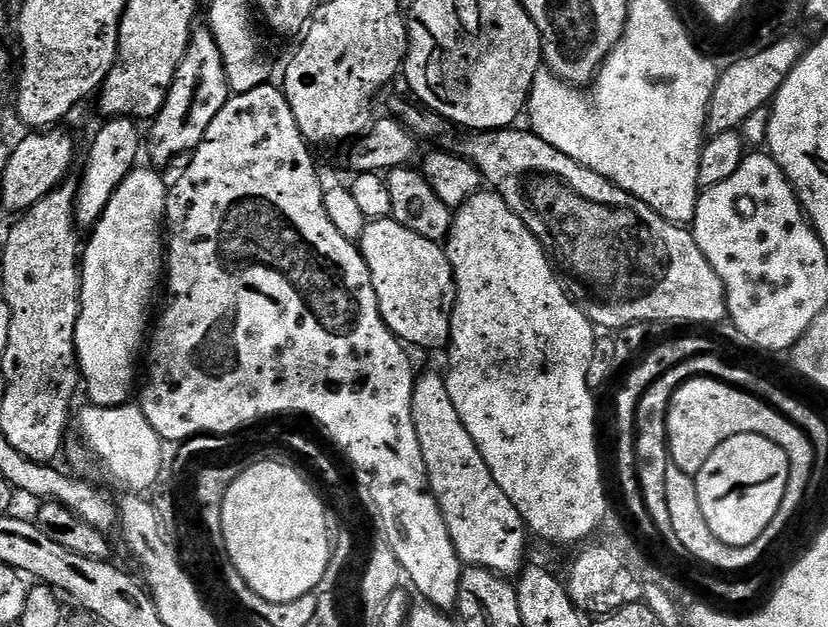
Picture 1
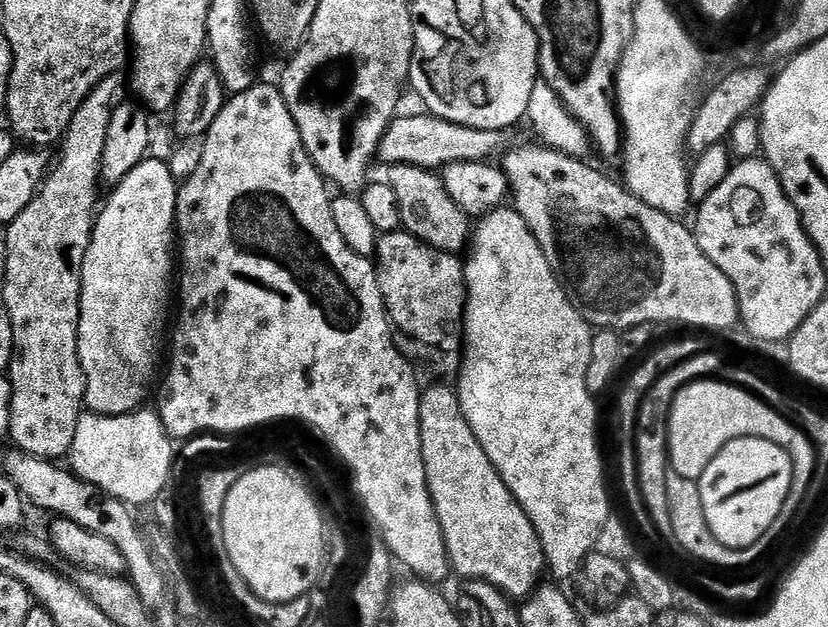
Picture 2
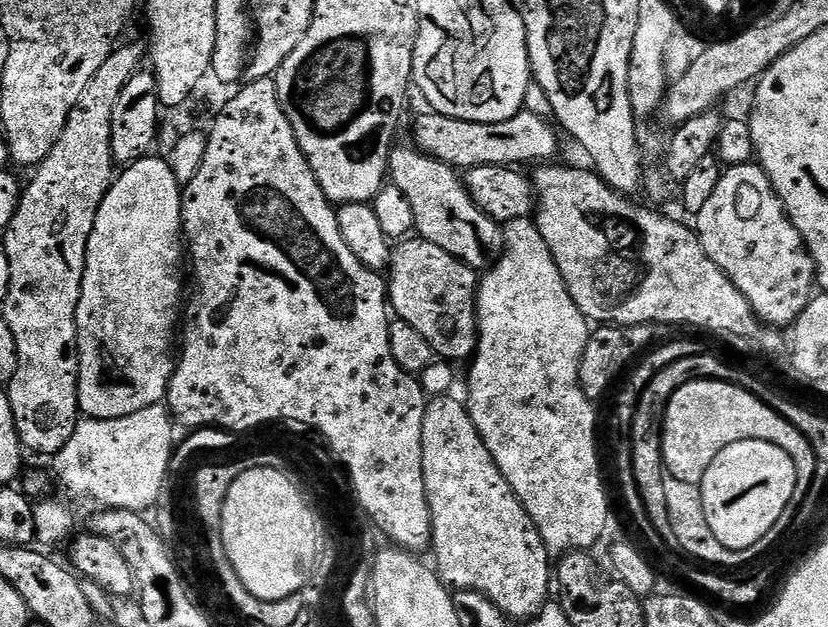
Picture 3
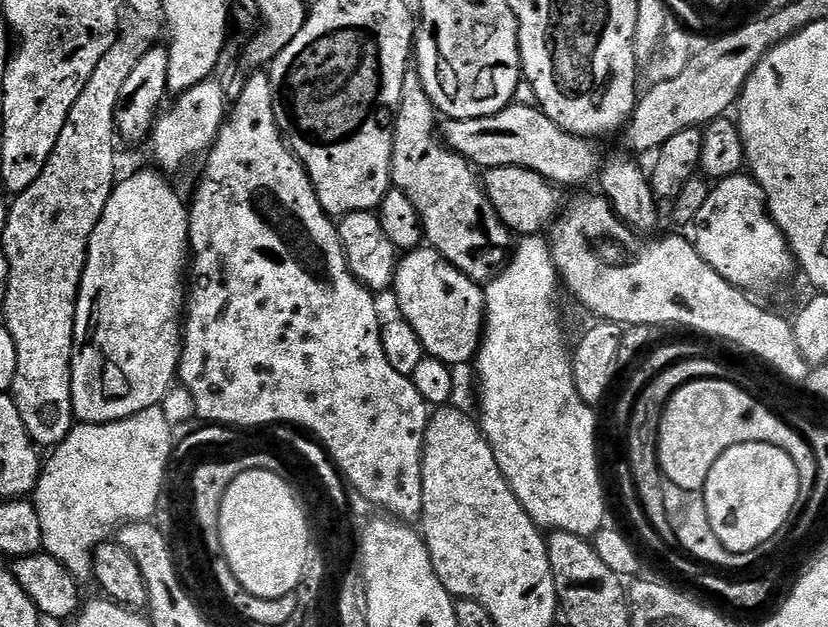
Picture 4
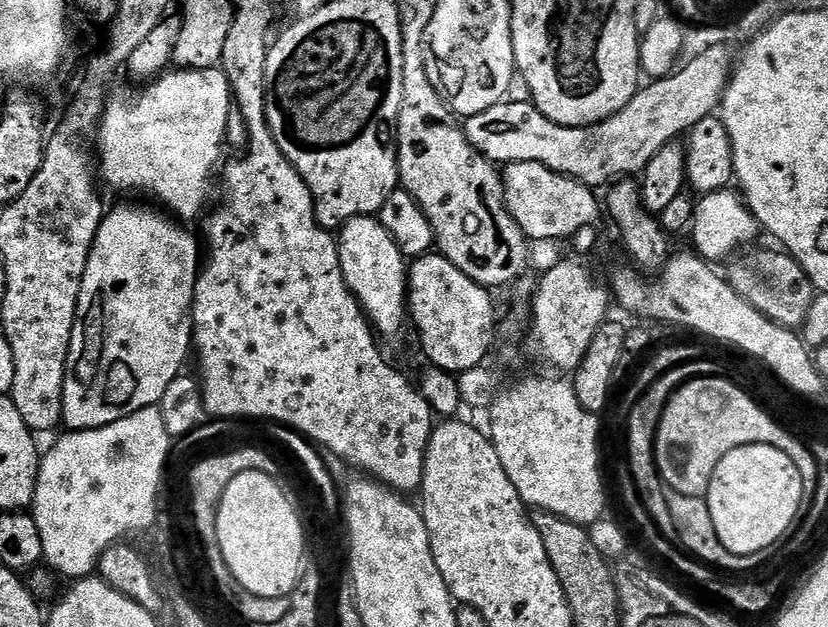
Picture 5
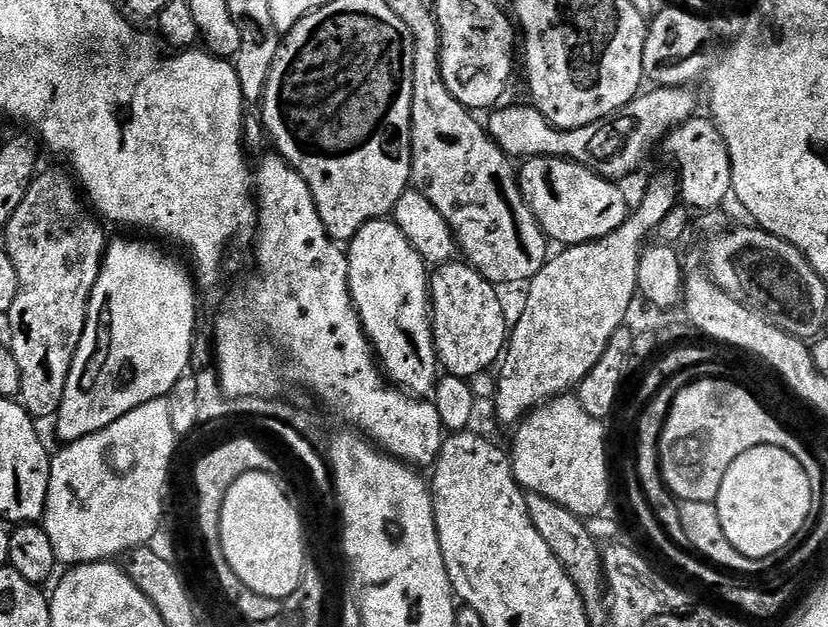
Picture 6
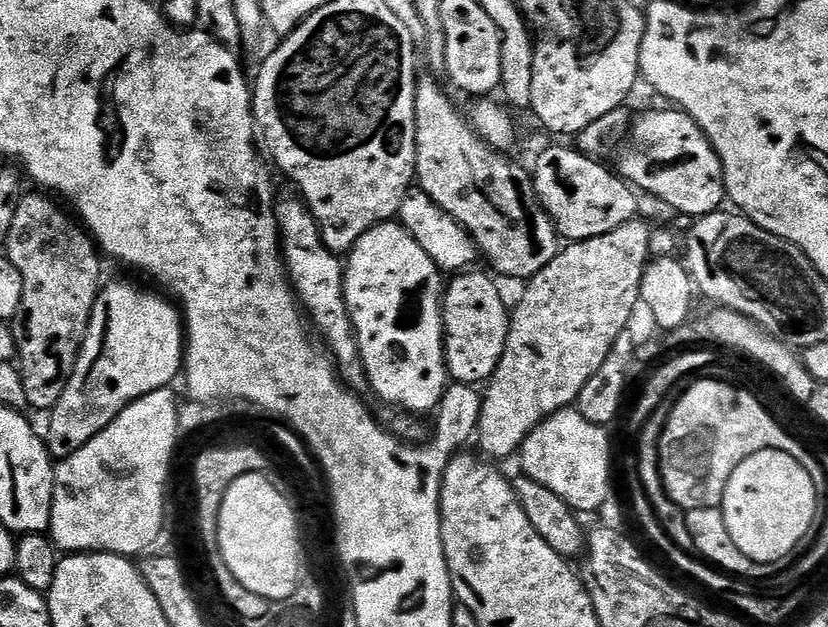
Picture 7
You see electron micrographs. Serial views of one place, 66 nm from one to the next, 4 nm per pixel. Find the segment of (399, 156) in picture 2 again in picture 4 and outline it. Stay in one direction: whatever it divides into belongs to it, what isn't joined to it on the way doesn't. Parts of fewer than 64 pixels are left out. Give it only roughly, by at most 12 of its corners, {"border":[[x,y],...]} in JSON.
{"border":[[531,104],[445,119],[445,144],[480,170],[595,181],[591,139]]}

